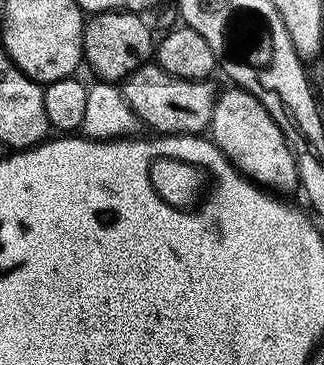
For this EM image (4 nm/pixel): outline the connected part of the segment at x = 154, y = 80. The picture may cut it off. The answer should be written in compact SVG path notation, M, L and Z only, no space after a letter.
M147 62L141 64L138 69L125 80L121 81L120 89L122 96L128 102L128 106L134 111L143 125L147 124L158 134L202 134L210 127L212 110L216 99L216 88L210 85L209 79L205 80L185 80L176 78L168 74L163 68L159 68L157 63Z

